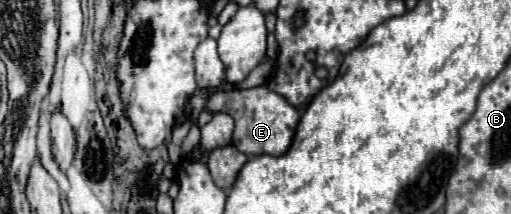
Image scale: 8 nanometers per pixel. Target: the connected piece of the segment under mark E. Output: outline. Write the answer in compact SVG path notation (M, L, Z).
M254 86L246 90L232 90L232 92L216 92L210 96L206 110L226 112L234 118L236 128L234 128L232 144L248 156L258 156L258 154L282 156L292 144L292 138L300 120L300 112L284 96L278 96L266 86Z

